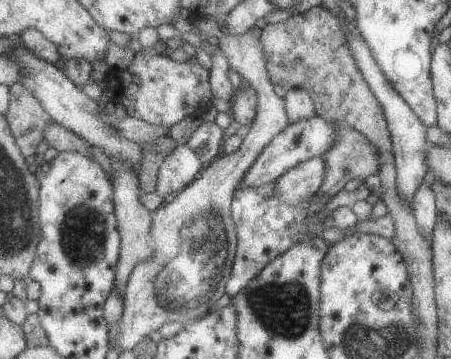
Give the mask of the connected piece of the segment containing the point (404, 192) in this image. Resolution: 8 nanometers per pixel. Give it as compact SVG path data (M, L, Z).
M349 20L346 21L348 24L344 29L346 30L346 38L348 39L350 50L367 85L371 88L373 94L375 94L379 104L381 104L386 122L388 123L390 138L392 139L392 154L394 164L396 165L396 190L398 191L398 196L401 200L412 204L415 194L424 184L425 174L428 172L428 165L426 164L426 151L429 146L426 138L427 127L411 111L411 108L408 108L403 98L391 87L391 84L379 69L376 61L372 58L371 50L364 42L355 24L349 22Z

